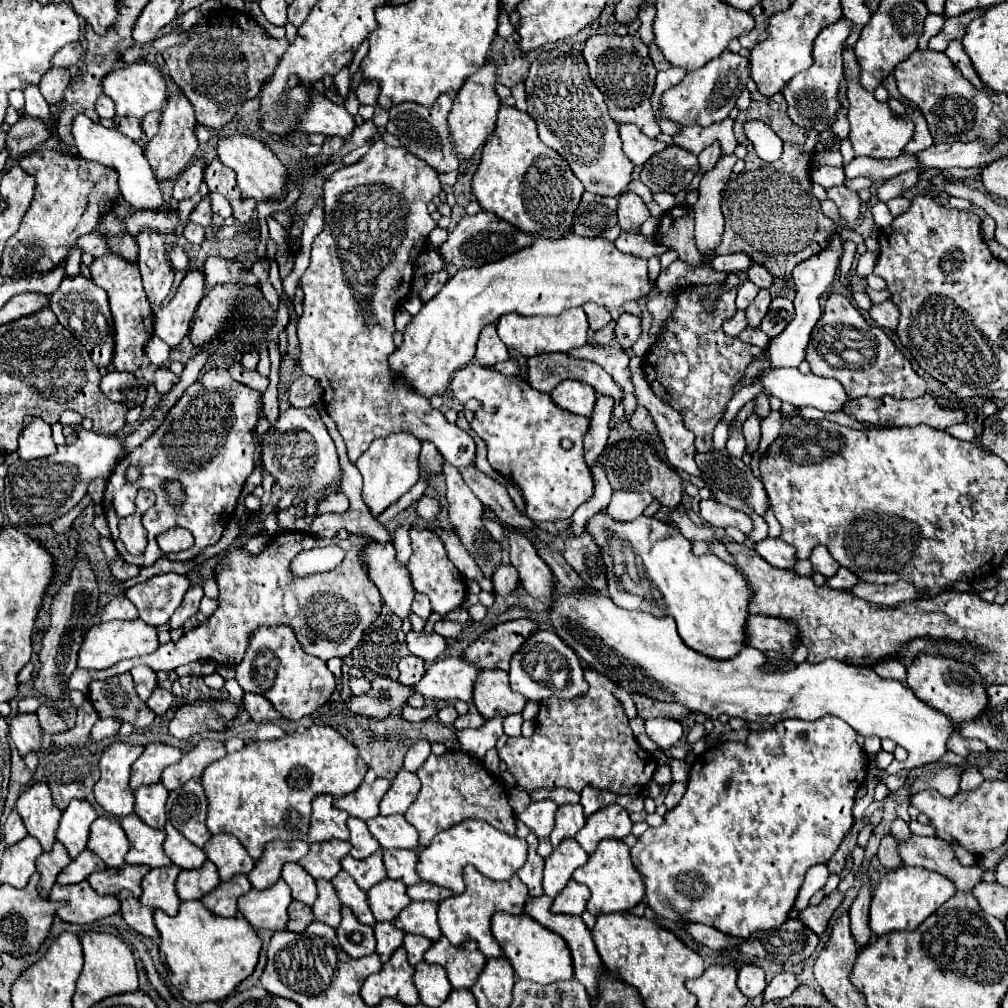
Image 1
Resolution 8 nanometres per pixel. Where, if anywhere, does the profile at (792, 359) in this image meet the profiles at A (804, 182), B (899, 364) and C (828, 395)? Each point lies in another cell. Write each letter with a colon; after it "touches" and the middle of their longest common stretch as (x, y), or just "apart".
A: touches (813, 255)
B: touches (812, 330)
C: touches (783, 367)

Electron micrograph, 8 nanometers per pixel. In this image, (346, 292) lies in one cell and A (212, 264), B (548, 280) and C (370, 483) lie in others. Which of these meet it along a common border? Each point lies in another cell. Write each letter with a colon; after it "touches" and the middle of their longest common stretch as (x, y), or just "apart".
A: apart
B: touches (401, 380)
C: touches (387, 436)

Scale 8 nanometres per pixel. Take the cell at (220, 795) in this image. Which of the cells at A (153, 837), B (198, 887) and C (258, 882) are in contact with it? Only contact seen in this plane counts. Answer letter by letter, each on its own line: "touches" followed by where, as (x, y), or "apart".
A: apart
B: apart
C: touches (275, 840)

